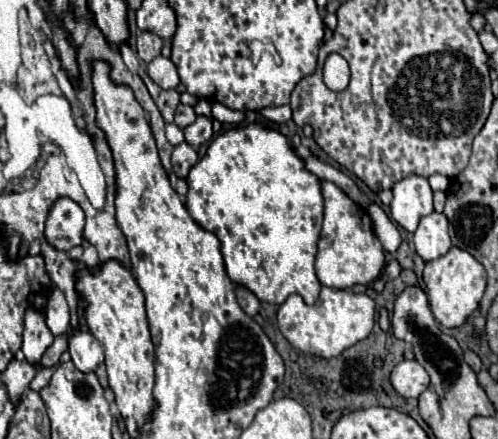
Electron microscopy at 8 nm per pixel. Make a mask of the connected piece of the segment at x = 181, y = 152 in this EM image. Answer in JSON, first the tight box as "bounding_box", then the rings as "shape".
{"bounding_box":[172,141,198,179],"shape":[[[184,141],[180,145],[174,147],[174,153],[172,153],[172,169],[178,177],[186,179],[190,167],[198,161],[198,153]]]}

